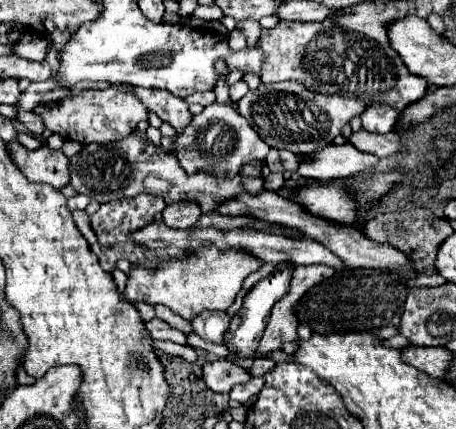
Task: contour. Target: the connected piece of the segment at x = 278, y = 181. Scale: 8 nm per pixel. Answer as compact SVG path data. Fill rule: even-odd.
M271 173L269 177L265 177L265 189L267 191L281 191L281 187L285 185L285 179L281 173Z

